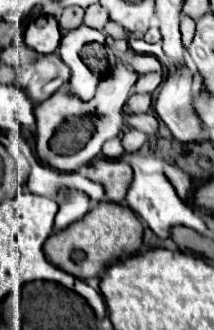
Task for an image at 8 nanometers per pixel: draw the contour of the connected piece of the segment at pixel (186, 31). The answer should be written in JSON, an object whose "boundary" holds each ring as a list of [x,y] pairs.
{"boundary":[[[184,17],[180,21],[180,31],[182,31],[182,43],[184,43],[184,47],[190,47],[192,37],[194,37],[194,21],[188,19],[188,17]]]}

